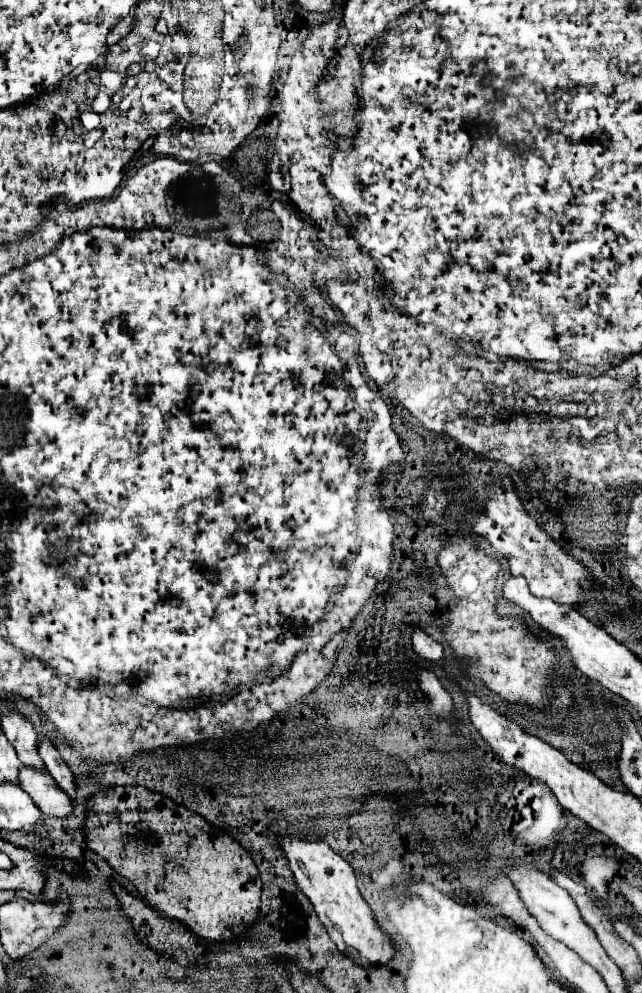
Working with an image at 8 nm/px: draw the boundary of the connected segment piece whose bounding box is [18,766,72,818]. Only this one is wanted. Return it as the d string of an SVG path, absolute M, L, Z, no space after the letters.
M20 766L18 784L30 794L30 798L36 802L42 814L56 818L66 818L68 814L72 814L70 798L58 788L58 784L46 770Z

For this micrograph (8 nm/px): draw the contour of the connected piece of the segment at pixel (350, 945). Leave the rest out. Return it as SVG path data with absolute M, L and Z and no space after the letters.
M278 836L276 842L284 858L288 860L298 888L310 898L320 922L326 926L338 950L356 960L358 966L374 966L376 962L386 964L394 956L394 950L388 936L378 930L372 910L358 890L352 866L326 842L310 842L292 836Z

